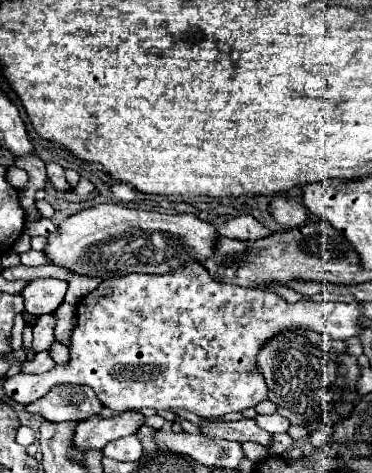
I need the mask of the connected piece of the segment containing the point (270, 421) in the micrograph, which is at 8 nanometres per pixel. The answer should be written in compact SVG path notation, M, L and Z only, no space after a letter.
M271 414L271 416L257 416L255 418L257 424L261 424L261 428L265 428L267 432L271 434L277 434L277 432L287 432L289 430L289 420L279 416L279 414Z

